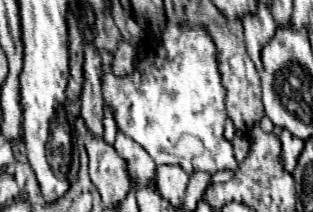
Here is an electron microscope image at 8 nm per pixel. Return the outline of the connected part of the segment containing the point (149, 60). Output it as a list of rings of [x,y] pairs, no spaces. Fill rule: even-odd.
[[[170,24],[162,34],[158,48],[151,48],[144,60],[138,60],[136,70],[128,78],[116,78],[110,66],[104,70],[104,102],[116,110],[116,124],[134,142],[138,142],[160,164],[178,164],[186,172],[236,168],[232,144],[224,138],[224,86],[220,82],[216,46],[206,28],[186,28]],[[192,142],[190,152],[180,152],[178,146]]]

